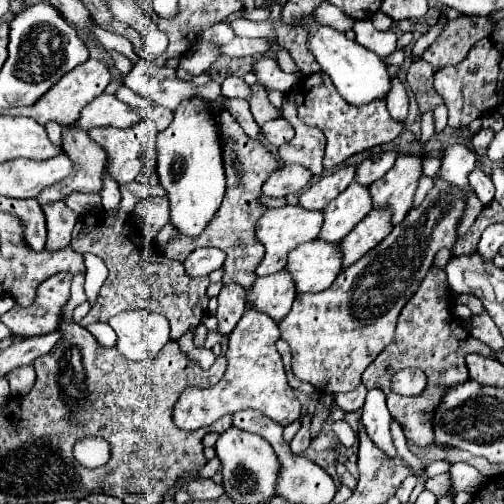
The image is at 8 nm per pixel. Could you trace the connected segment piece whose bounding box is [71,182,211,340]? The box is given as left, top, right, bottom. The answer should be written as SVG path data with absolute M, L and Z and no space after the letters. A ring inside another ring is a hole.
M131 182L121 186L121 204L117 216L107 212L99 214L83 214L75 226L75 234L71 240L73 250L77 252L91 252L99 256L105 266L109 268L109 276L101 286L95 304L91 306L89 314L79 322L87 326L91 322L107 322L111 316L125 312L147 308L151 312L159 312L167 316L171 324L171 340L179 340L187 330L195 330L201 322L201 316L207 310L209 298L205 294L209 286L209 276L205 278L189 278L177 260L169 260L163 254L155 252L153 248L145 248L141 236L137 234L137 226L131 220L133 208L139 200L149 198L149 186Z

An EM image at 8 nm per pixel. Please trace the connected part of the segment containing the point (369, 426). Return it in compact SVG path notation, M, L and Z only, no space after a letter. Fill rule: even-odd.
M377 388L369 390L363 406L363 414L361 414L361 424L379 450L389 454L391 458L401 458L391 438L391 414L387 410L385 396L381 390Z

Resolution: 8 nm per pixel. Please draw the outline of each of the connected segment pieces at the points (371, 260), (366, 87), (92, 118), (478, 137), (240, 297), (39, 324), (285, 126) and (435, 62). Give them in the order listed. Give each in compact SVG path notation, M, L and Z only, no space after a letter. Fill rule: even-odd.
M441 174L433 176L433 182L433 190L427 194L429 208L427 204L411 208L403 222L397 224L383 242L379 242L353 266L343 270L327 290L317 294L299 294L291 312L279 324L281 338L291 346L295 376L313 384L319 392L339 394L349 392L361 384L361 374L365 368L381 354L381 350L385 350L385 346L395 340L397 316L405 302L417 292L419 274L425 278L439 248L453 248L457 240L457 222L461 222L461 210L465 210L465 194L461 194L457 186L449 186Z
M305 16L297 22L297 26L308 32L307 46L319 62L321 70L333 80L339 94L355 106L363 106L375 100L385 100L391 90L391 74L387 72L387 64L371 50L359 46L357 42L349 42L343 32L337 32L327 26L319 26L315 16Z
M101 94L81 110L81 118L77 120L77 124L83 130L101 128L101 126L129 128L137 124L141 118L143 118L141 110L119 102L115 96Z
M479 130L479 132L473 136L473 140L471 140L473 152L479 154L479 156L485 156L485 154L487 154L487 146L489 146L489 142L493 140L493 136L495 136L493 130Z
M237 284L223 286L223 290L217 296L219 308L215 312L219 322L217 324L219 334L233 332L233 326L237 326L237 322L241 320L241 314L245 312L245 296L247 296L247 290L243 286L237 286Z
M55 274L47 278L39 288L31 306L13 306L1 316L3 324L17 336L39 336L53 332L61 318L63 306L69 300L71 274Z
M277 118L277 120L265 122L263 128L261 128L261 134L269 140L269 144L273 144L273 146L279 148L279 146L287 144L295 136L295 130L293 130L293 126L287 120Z
M459 16L455 20L447 20L437 40L425 50L423 60L429 62L435 70L441 70L445 66L459 64L465 60L473 44L477 44L481 38L489 38L495 20L491 16Z

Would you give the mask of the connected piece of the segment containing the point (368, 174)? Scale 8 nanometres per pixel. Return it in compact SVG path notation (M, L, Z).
M385 152L385 154L379 154L379 156L367 158L365 162L361 162L357 166L355 180L361 186L371 186L375 180L379 180L381 176L385 176L385 172L395 164L395 158L397 158L395 152Z

